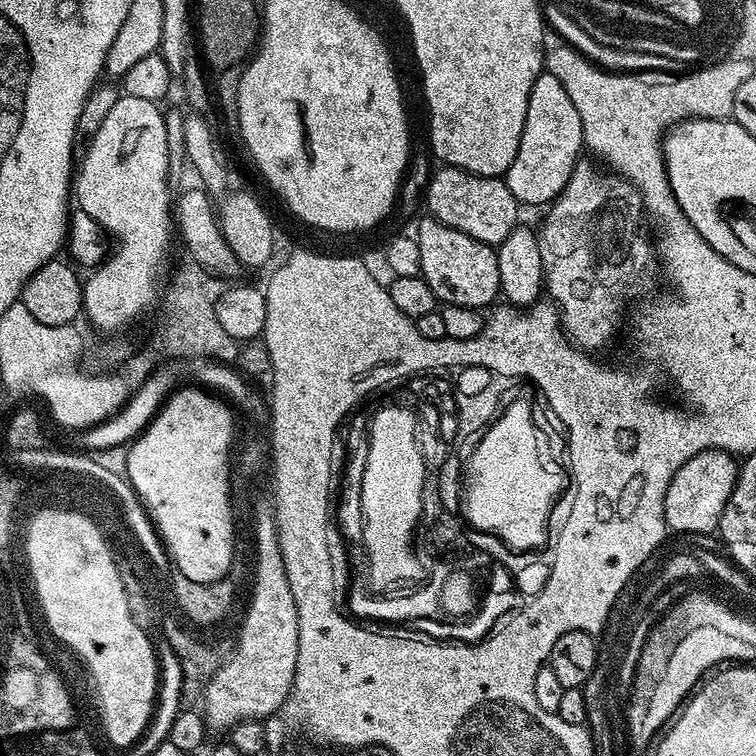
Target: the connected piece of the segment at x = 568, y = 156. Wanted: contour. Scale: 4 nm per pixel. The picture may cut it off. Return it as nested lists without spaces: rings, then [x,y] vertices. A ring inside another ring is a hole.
[[[547,70],[540,73],[530,90],[530,102],[526,106],[526,126],[522,130],[522,142],[518,142],[518,154],[514,154],[514,162],[510,162],[502,179],[507,184],[510,194],[521,205],[541,204],[547,206],[559,196],[560,191],[570,182],[570,174],[576,169],[576,161],[581,159],[584,148],[584,131],[582,118],[578,118],[578,110],[574,102],[570,102],[570,94],[562,87],[562,82],[554,78]]]

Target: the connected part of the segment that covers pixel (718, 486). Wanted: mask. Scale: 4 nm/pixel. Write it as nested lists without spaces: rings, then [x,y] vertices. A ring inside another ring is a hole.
[[[717,448],[706,450],[702,454],[694,454],[690,462],[674,474],[670,486],[666,490],[664,503],[664,520],[669,529],[676,532],[712,532],[720,526],[720,515],[736,485],[738,460],[733,453],[723,452]]]

